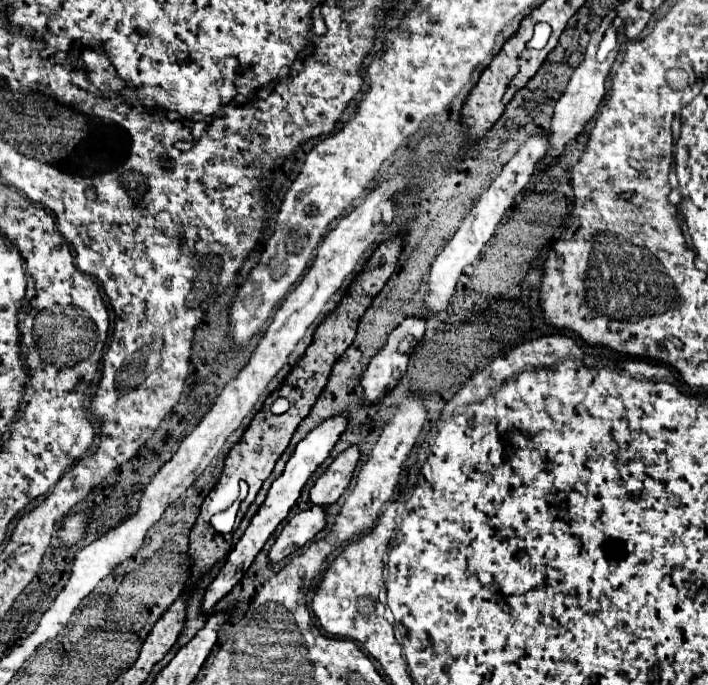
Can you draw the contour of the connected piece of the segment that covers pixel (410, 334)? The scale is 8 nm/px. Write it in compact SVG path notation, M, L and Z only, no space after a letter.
M407 316L389 336L387 344L379 354L369 362L367 370L361 376L361 386L365 398L385 396L395 388L399 378L405 374L413 346L425 334L425 318Z

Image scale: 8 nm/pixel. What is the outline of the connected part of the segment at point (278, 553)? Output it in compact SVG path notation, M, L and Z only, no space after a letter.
M311 506L299 514L295 514L281 534L277 536L273 548L269 550L269 560L279 562L285 556L293 554L297 548L313 540L327 524L327 510L321 506Z

